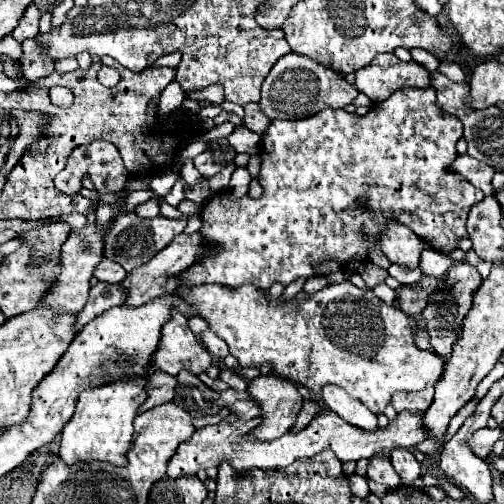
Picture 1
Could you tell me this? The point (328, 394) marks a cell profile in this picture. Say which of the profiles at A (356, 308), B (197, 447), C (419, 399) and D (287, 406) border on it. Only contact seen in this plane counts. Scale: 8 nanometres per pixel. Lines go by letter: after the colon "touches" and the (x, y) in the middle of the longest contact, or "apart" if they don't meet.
A: touches (348, 395)
B: touches (351, 423)
C: apart
D: apart

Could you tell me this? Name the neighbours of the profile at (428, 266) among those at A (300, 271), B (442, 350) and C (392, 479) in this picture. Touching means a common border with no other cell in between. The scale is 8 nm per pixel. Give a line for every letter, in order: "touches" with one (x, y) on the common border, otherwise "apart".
A: touches (435, 249)
B: touches (449, 269)
C: apart

